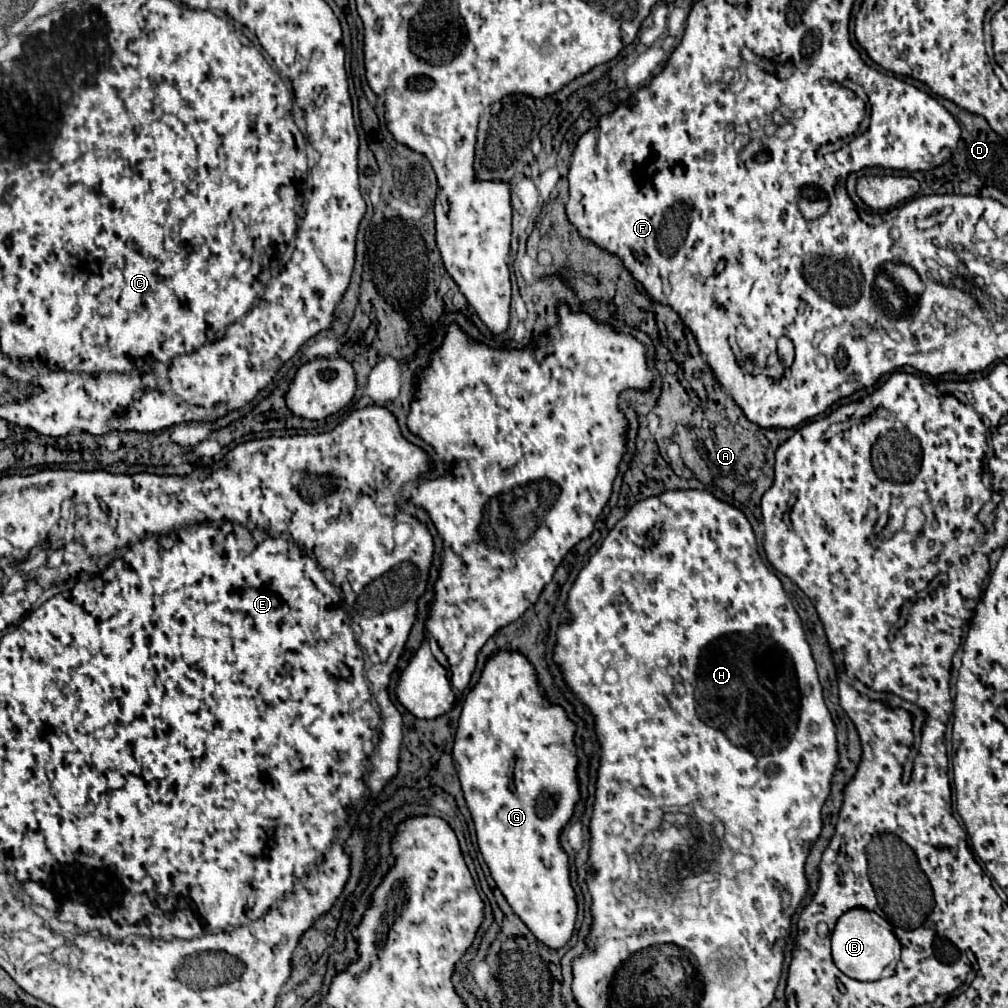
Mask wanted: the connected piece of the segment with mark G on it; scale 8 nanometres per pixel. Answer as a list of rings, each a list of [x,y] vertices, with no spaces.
[[[497,651],[487,657],[479,681],[465,697],[453,743],[459,781],[475,821],[479,851],[489,865],[491,877],[511,909],[549,949],[565,947],[575,933],[577,921],[577,897],[569,881],[569,857],[559,841],[581,797],[575,731],[577,725],[561,705],[545,705],[537,669],[527,655],[521,651]]]

